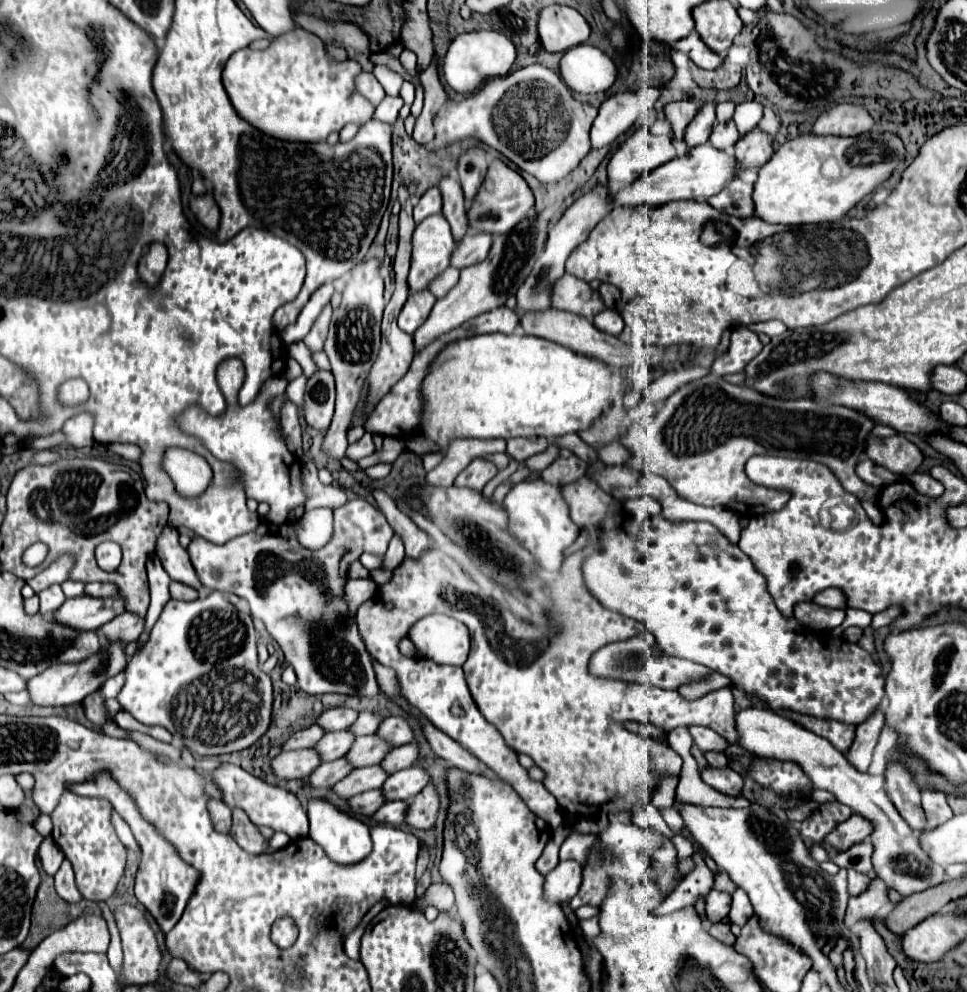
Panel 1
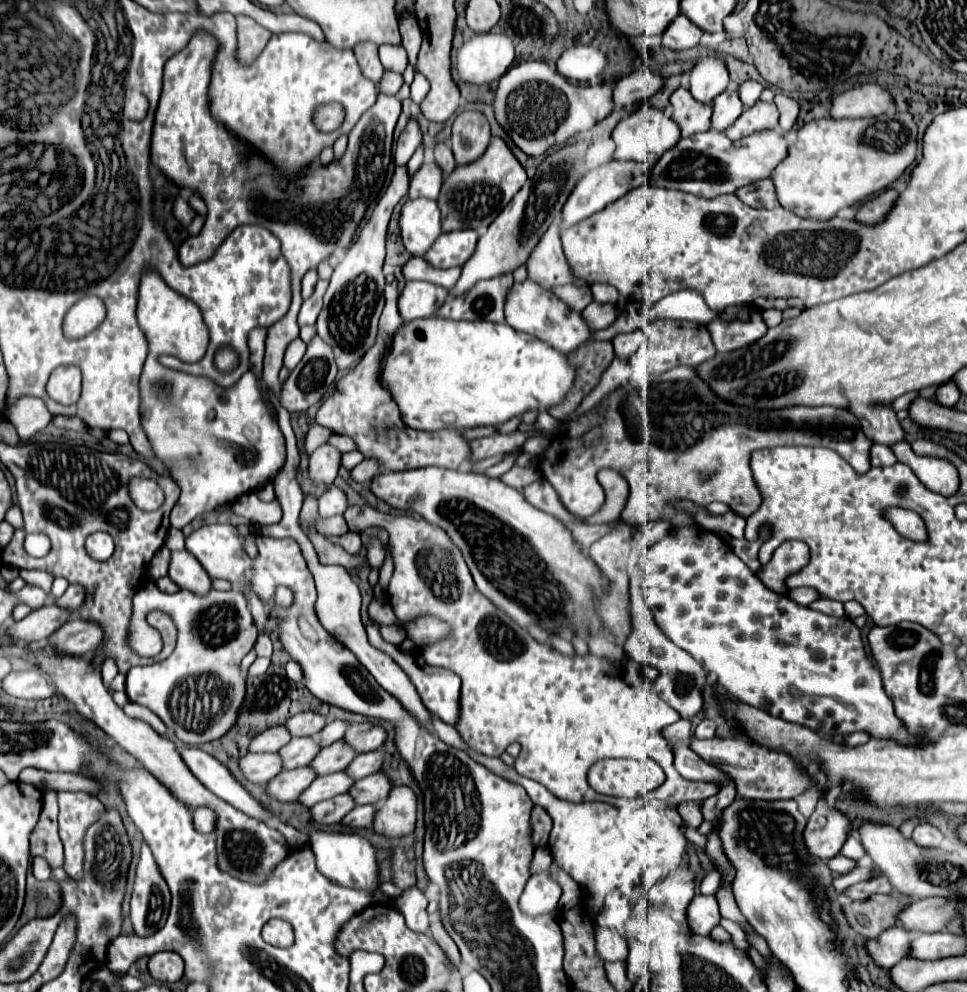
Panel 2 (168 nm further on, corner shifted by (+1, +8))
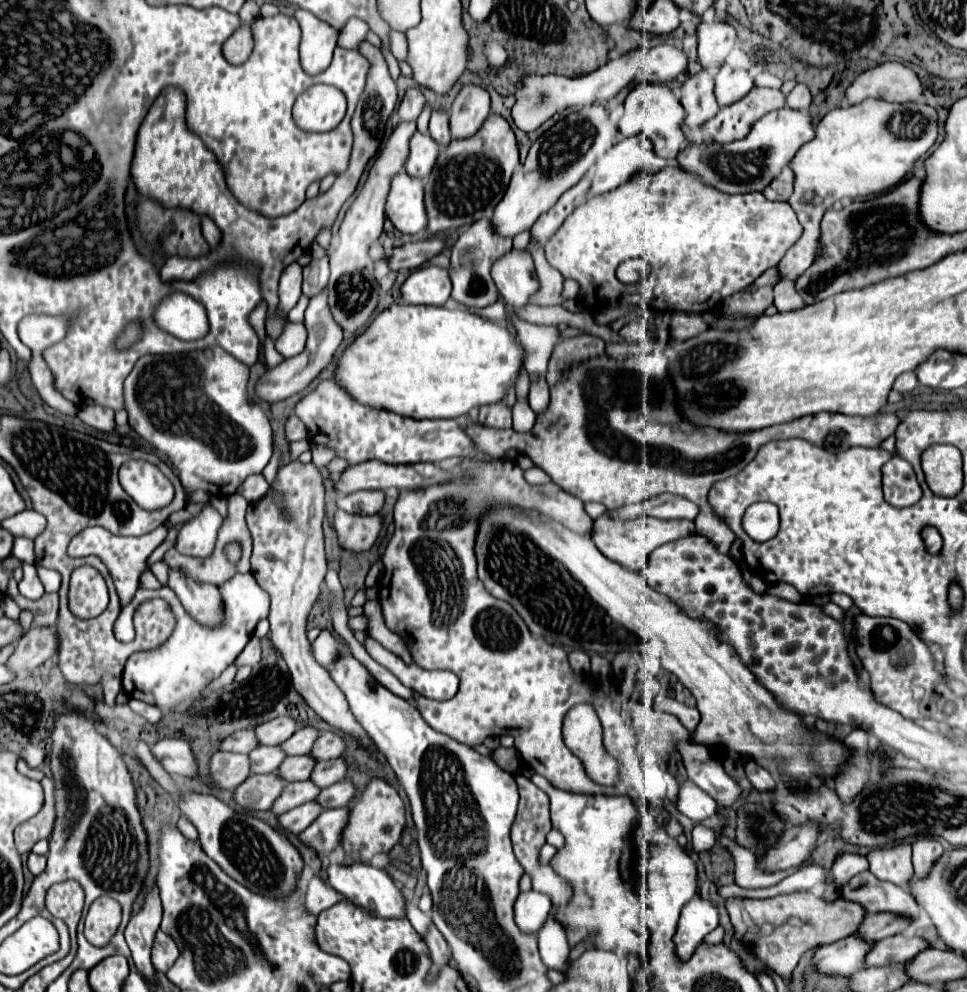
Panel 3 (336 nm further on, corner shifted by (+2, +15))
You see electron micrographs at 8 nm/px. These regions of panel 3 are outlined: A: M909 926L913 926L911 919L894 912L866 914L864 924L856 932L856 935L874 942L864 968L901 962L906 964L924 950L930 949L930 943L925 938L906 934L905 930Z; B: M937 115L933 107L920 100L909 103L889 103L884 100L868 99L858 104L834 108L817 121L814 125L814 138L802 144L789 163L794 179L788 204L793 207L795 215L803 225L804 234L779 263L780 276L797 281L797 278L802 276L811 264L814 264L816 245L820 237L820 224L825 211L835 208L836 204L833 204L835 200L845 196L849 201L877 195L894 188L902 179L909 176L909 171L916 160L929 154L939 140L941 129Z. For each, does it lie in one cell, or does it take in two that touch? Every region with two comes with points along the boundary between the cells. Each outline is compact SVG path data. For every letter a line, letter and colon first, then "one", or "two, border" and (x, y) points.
A: two, border (905, 933), (889, 935), (874, 943)
B: one

